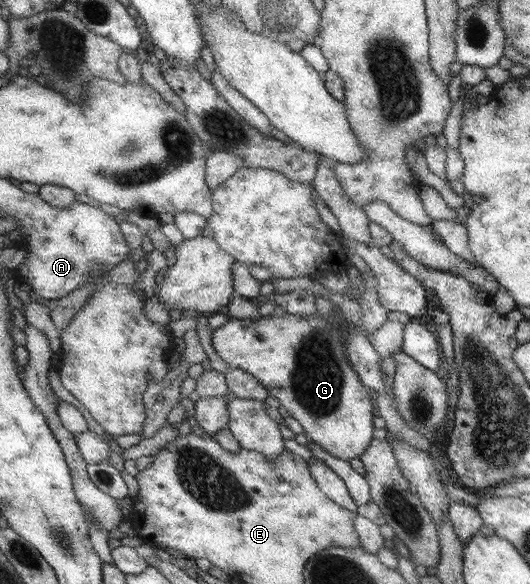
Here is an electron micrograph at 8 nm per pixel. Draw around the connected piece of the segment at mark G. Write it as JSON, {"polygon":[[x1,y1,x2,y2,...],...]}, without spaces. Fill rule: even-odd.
{"polygon":[[339,309,334,317,324,317,321,312,317,312,316,315,310,317,295,317,291,314,284,316,268,316,263,318,259,315,255,319,230,319,228,323,225,323,221,328,214,331,212,336,212,345,215,348,215,352,219,354,221,359,227,362,230,368,239,368,247,370,247,372,253,374,263,386,267,389,267,392,271,393,273,398,279,400,281,406,283,406,290,415,295,417,297,421,302,425,304,433,308,436,310,441,318,443,325,451,329,452,332,456,335,456,341,460,352,462,353,459,359,460,363,452,367,447,371,445,371,439,373,439,373,403,371,403,371,397,369,397,369,391,367,391,367,385,363,384,359,373,355,372,353,366,349,364,347,356,345,356,344,345,344,329,342,325,338,325,338,321,343,320,344,317]]}

